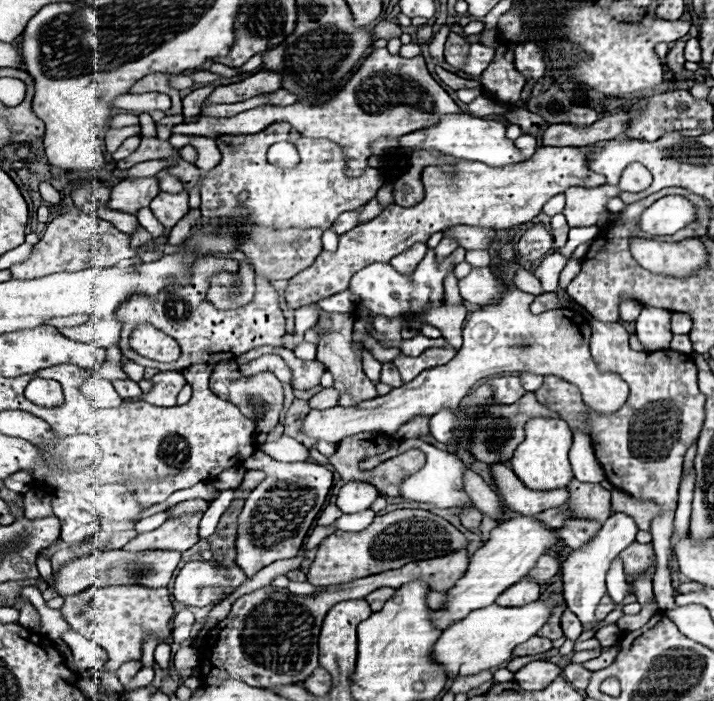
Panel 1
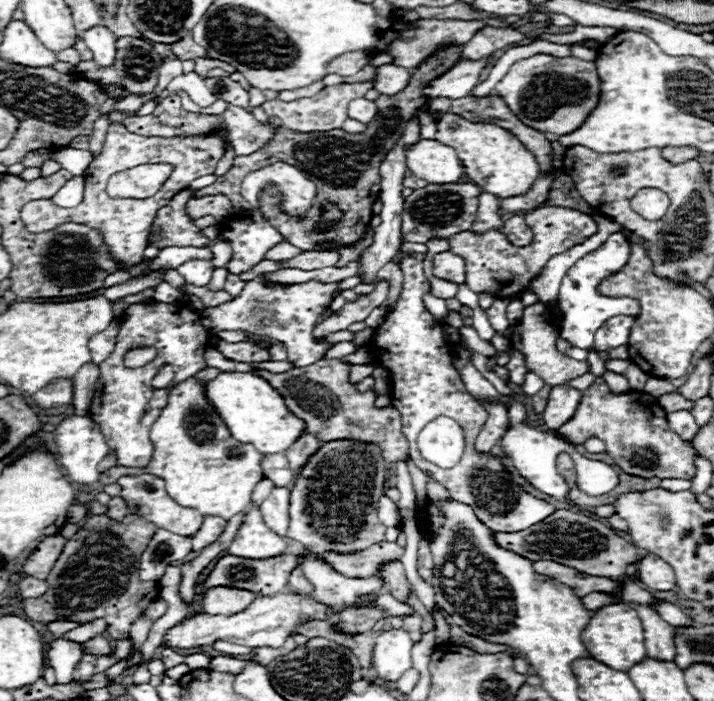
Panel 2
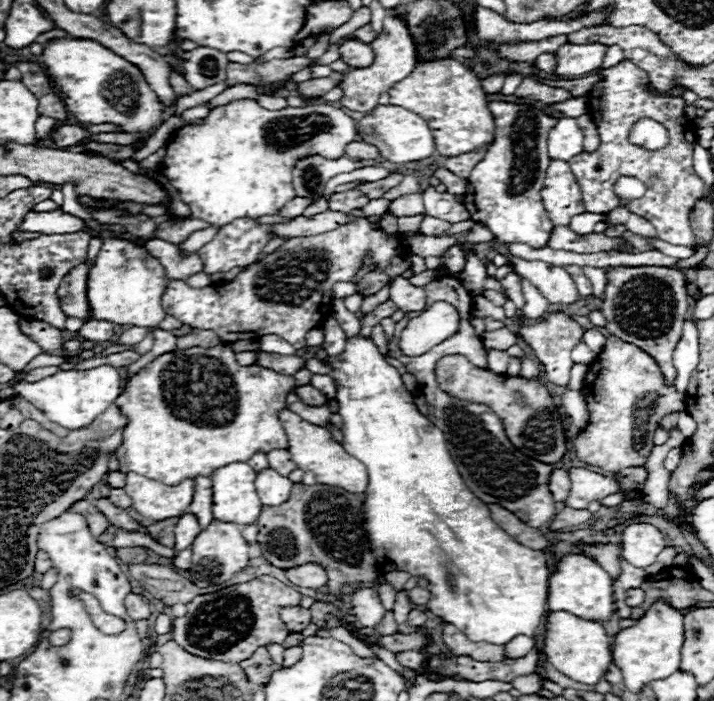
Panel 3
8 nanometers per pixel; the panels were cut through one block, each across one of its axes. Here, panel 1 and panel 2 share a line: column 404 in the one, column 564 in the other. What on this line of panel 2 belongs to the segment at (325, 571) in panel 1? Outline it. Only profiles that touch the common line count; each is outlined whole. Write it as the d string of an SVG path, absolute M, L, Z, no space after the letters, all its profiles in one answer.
M556 510L552 516L544 518L540 524L534 524L532 528L526 528L524 532L512 532L512 534L496 534L496 542L500 542L502 548L508 548L512 552L520 552L520 556L530 560L554 560L558 564L566 564L570 568L576 568L590 576L606 576L616 580L616 570L624 572L628 564L638 562L636 548L620 538L612 528L600 524L598 520L592 520L588 516L582 516L572 510Z

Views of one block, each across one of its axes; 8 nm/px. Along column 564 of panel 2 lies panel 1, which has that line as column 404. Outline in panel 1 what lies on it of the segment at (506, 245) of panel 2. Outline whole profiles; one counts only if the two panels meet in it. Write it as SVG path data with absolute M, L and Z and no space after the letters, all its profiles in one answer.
M542 146L536 154L520 164L508 168L492 168L488 164L476 164L472 160L456 160L446 156L440 166L454 164L454 178L448 180L446 172L440 166L428 166L422 170L424 182L424 200L416 206L402 208L392 204L374 220L358 224L350 232L340 236L340 244L336 252L324 250L312 266L304 272L296 274L288 280L284 298L290 310L296 310L304 304L318 302L322 298L334 296L338 292L348 290L352 274L372 262L390 262L400 252L408 250L416 242L426 242L434 232L448 230L450 226L468 224L468 226L484 226L494 230L514 228L524 222L530 222L534 216L542 212L542 206L556 194L562 194L570 186L594 188L606 184L602 174L596 174L588 168L588 152L576 146L552 148Z

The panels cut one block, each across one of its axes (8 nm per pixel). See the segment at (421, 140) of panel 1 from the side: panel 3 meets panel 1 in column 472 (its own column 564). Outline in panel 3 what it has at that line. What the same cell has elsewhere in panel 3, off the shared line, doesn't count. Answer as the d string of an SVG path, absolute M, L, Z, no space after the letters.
M560 118L548 136L548 154L552 160L570 160L584 150L584 134L574 118Z

